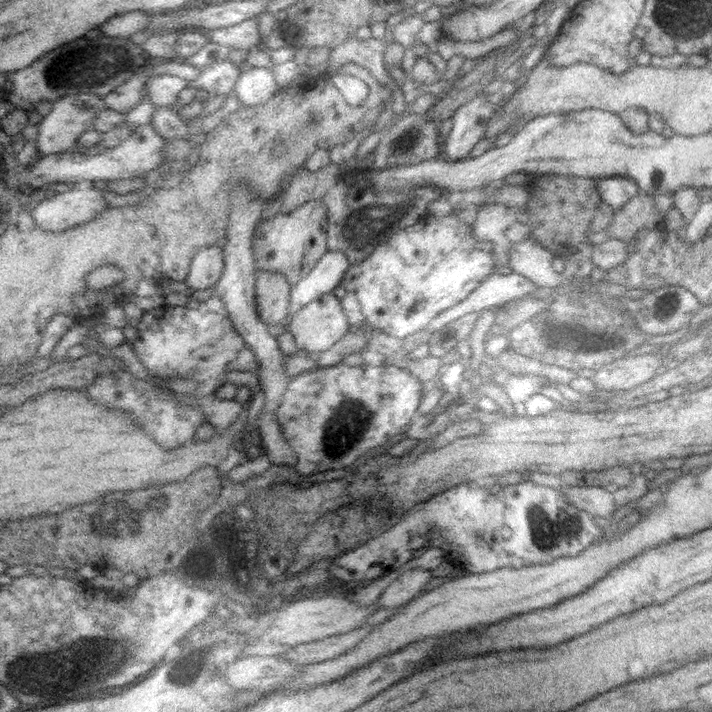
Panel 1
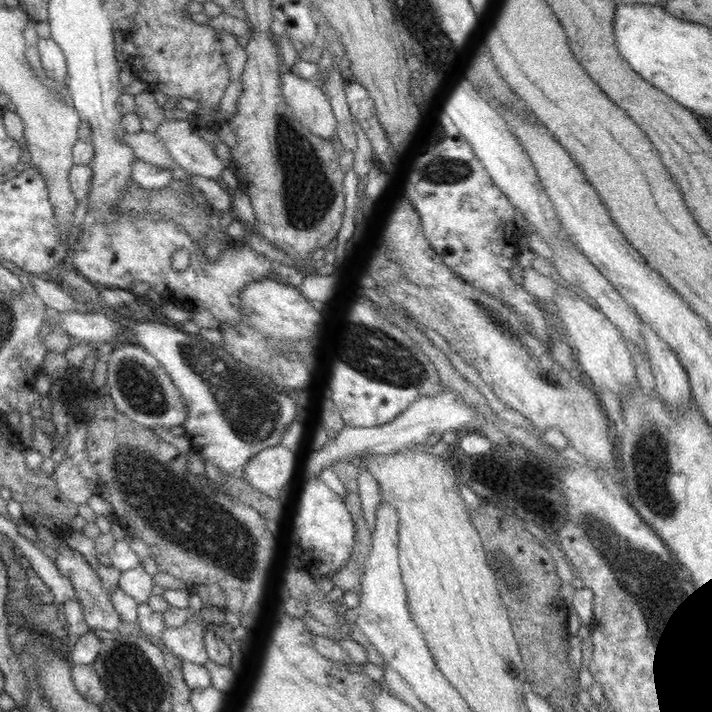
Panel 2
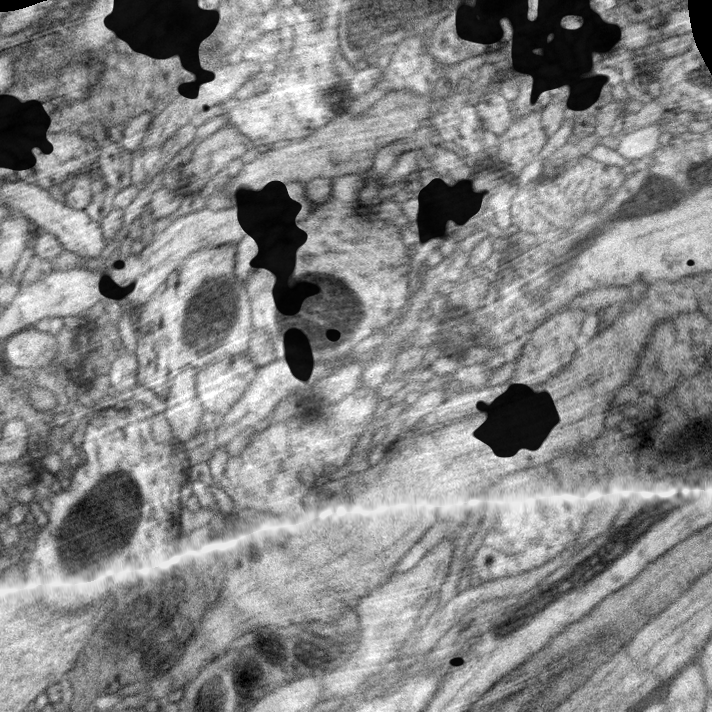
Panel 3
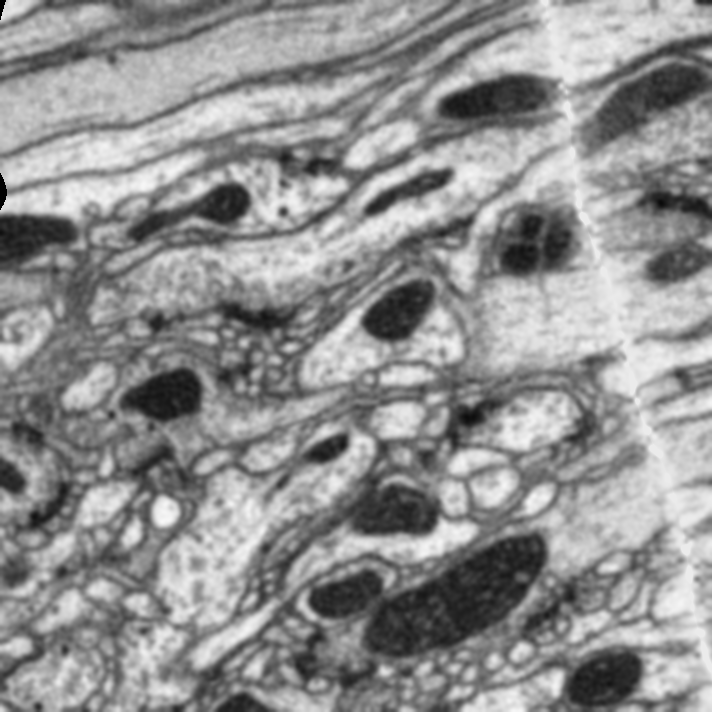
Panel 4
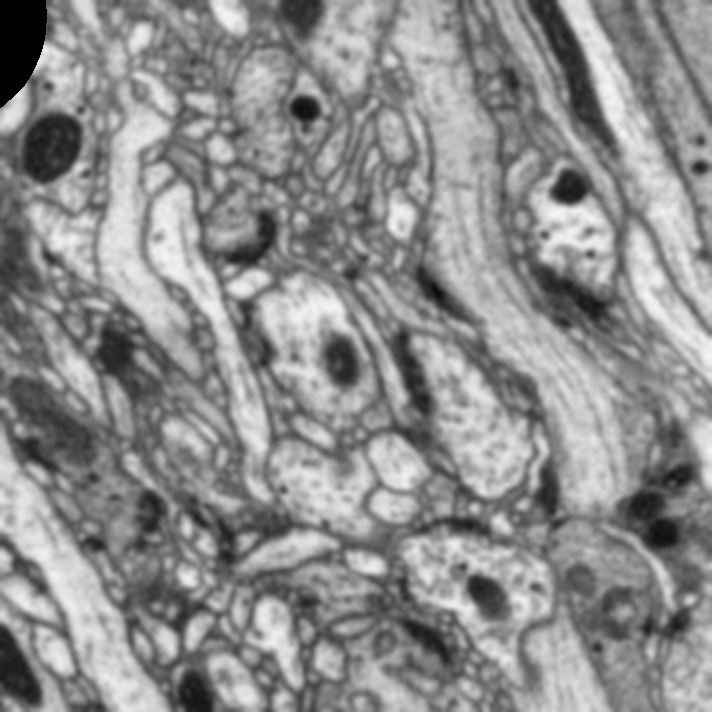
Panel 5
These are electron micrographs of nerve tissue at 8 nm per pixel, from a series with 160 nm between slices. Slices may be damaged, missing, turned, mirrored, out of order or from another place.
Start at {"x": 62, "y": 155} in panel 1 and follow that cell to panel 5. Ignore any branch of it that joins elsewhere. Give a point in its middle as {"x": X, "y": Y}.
{"x": 271, "y": 630}

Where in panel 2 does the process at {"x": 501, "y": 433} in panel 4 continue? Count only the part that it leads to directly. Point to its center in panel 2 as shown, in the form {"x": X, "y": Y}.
{"x": 326, "y": 533}

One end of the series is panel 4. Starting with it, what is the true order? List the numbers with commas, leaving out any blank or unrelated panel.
4, 2, 1, 5, 3

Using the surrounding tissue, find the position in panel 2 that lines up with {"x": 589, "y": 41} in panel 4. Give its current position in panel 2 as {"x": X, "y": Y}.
{"x": 701, "y": 514}

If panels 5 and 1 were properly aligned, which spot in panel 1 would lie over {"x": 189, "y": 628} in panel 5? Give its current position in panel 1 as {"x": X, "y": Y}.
{"x": 154, "y": 68}

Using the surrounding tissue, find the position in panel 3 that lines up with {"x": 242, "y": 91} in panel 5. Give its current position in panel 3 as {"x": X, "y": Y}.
{"x": 579, "y": 166}

